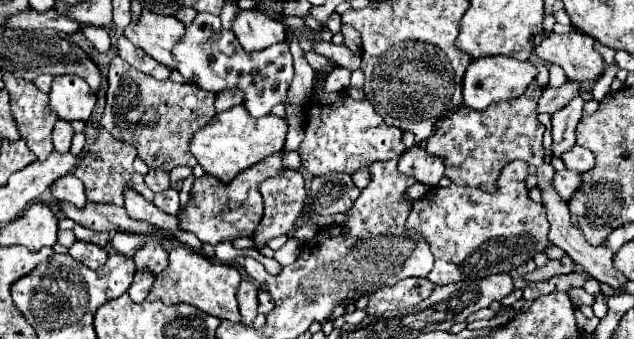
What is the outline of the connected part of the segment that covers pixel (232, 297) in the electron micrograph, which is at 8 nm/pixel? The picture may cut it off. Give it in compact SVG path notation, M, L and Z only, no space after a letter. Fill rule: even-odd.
M178 246L174 250L170 250L170 264L164 272L160 272L156 276L156 282L146 300L148 302L162 300L164 304L186 302L220 320L240 322L240 312L238 312L238 302L236 302L236 290L238 290L240 280L242 280L242 276L236 266L212 264L204 254Z

